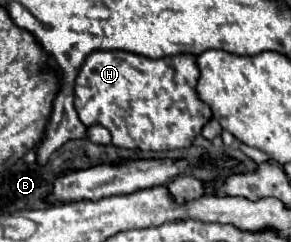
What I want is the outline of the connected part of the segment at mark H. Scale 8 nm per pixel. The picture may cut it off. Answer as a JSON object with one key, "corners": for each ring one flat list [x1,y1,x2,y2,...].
{"corners":[[94,51,76,75,74,107,86,127,106,127,116,147,140,151,186,149,212,119,210,107,198,97,198,77,200,69,190,53,150,59,128,51]]}

